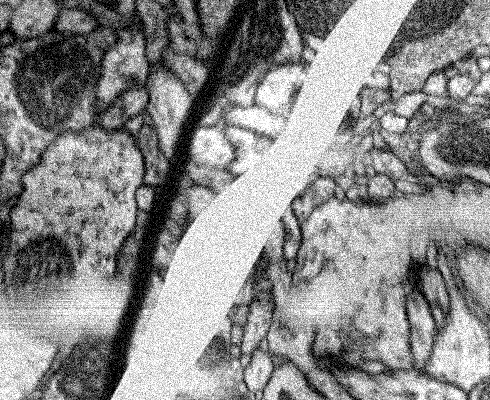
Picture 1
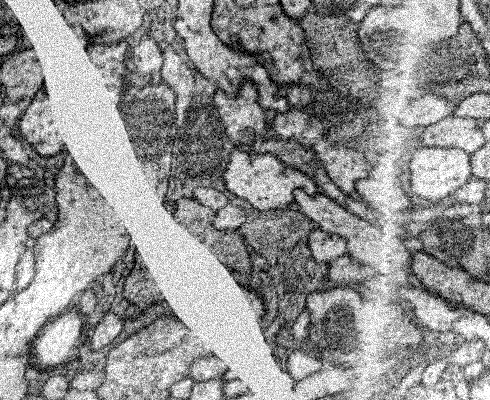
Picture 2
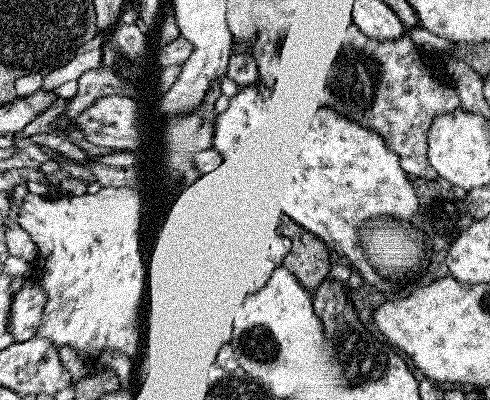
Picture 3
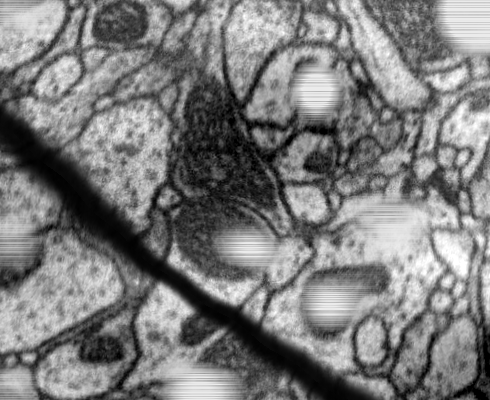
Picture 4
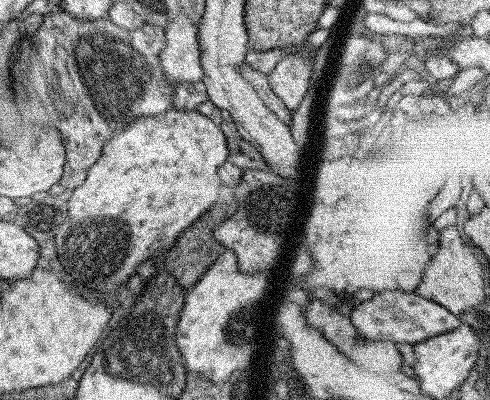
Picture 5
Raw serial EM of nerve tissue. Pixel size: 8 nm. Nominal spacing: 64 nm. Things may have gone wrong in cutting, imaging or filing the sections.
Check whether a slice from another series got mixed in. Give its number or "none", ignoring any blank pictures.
2

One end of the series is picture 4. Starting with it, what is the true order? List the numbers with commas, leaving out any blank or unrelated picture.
4, 3, 5, 1

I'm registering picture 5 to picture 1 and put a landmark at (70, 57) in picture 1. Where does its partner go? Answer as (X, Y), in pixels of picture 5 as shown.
(127, 48)

